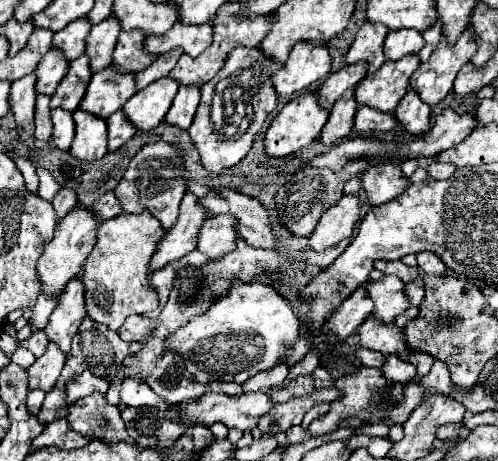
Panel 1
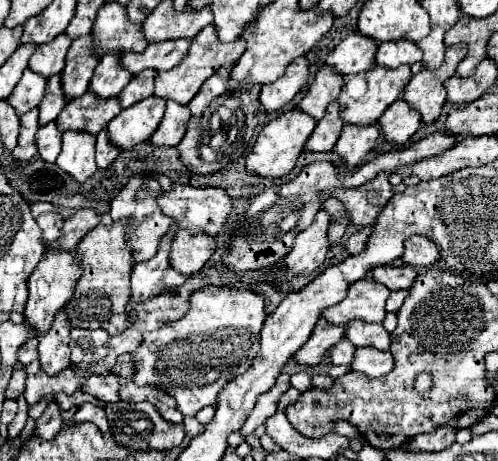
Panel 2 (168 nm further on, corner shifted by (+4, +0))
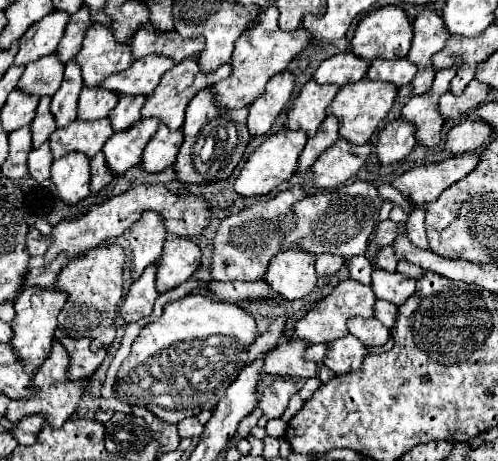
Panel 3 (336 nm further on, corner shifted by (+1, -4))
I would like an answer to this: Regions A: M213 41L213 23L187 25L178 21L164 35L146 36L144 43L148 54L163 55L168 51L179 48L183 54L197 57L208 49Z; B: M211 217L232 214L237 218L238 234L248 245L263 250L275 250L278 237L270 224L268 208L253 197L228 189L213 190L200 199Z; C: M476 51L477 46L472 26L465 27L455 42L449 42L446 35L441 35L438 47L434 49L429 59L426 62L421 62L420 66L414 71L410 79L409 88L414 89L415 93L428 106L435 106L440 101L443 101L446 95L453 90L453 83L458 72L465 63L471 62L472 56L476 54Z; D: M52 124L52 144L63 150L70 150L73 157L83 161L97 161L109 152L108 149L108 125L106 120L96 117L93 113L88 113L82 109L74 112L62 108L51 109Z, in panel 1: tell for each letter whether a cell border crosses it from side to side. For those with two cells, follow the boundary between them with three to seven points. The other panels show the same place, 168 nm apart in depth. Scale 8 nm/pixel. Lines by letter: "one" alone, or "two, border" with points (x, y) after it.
A: one
B: one
C: one
D: two, border (73, 112), (74, 136), (69, 149)

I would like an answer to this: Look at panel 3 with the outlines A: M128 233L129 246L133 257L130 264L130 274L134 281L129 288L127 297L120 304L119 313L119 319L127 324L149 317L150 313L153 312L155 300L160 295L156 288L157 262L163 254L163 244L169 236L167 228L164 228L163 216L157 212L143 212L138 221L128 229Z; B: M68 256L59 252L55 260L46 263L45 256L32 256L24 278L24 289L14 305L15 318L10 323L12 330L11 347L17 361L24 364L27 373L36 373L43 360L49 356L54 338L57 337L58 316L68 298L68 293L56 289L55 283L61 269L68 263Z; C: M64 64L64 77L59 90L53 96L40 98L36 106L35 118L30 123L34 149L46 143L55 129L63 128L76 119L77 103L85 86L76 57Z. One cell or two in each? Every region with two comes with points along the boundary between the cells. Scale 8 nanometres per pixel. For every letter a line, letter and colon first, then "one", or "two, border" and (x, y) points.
A: two, border (156, 263), (150, 263), (134, 279)
B: two, border (24, 286), (35, 284), (45, 288), (54, 286)
C: two, border (52, 96), (49, 108), (58, 127)

